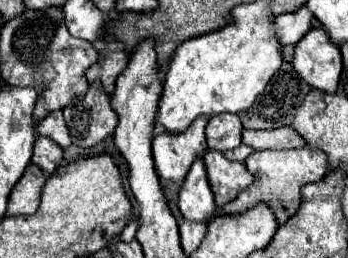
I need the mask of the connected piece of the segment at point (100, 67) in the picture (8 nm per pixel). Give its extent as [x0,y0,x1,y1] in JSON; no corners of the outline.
[87,41,129,95]

